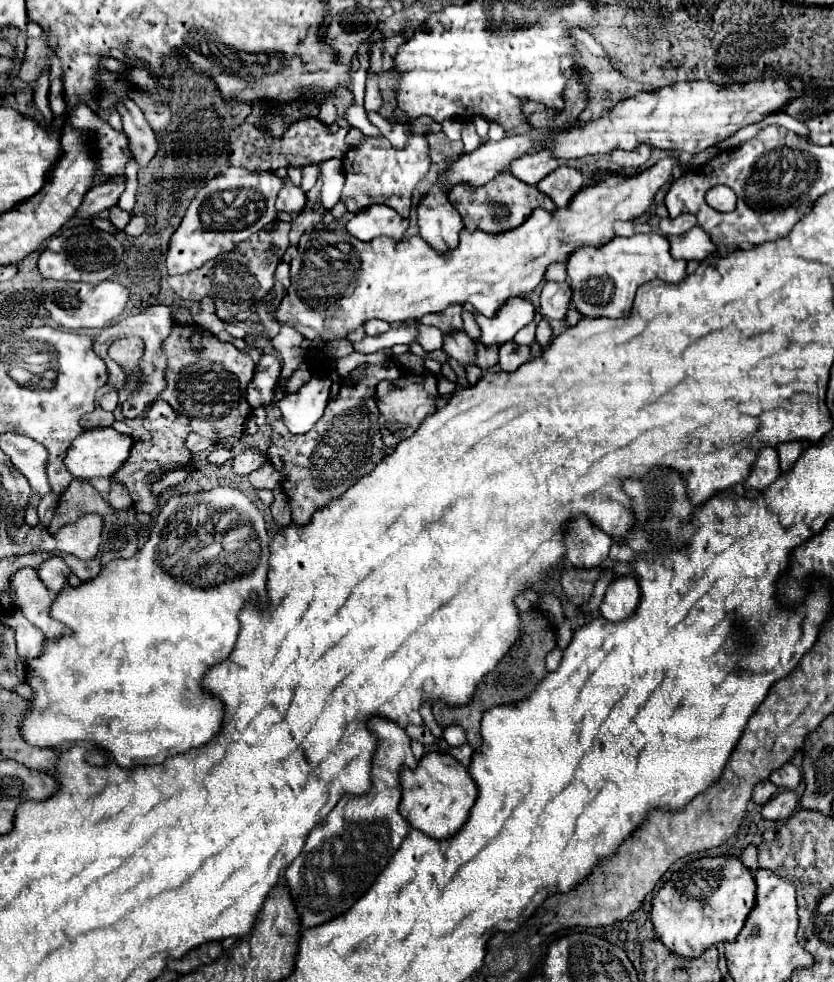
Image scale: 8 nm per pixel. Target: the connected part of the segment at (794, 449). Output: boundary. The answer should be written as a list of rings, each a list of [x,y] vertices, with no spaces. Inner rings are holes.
[[[798,440],[798,442],[782,442],[776,446],[778,454],[780,454],[780,470],[788,472],[792,468],[792,464],[798,460],[798,456],[804,452],[808,444]]]

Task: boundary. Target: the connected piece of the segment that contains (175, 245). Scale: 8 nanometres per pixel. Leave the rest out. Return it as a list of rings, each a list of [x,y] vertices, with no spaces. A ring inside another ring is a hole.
[[[228,168],[224,174],[206,182],[190,202],[186,216],[172,236],[167,272],[170,276],[185,274],[201,268],[207,261],[220,254],[232,252],[238,242],[250,238],[266,224],[276,220],[276,196],[282,190],[284,180],[272,172],[254,174],[244,168]]]

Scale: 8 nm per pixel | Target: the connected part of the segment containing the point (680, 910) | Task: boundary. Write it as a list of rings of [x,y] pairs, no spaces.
[[[720,856],[688,862],[672,874],[672,878],[652,900],[652,922],[656,938],[670,952],[686,958],[696,958],[708,946],[718,942],[734,942],[754,904],[754,874],[738,858]]]

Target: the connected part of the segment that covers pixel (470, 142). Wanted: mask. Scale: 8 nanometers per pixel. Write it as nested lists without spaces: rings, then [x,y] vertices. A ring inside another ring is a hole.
[[[466,122],[466,124],[462,126],[462,142],[464,142],[464,150],[466,150],[466,152],[472,152],[476,146],[482,144],[482,140],[480,140],[480,136],[476,134],[472,122]]]

